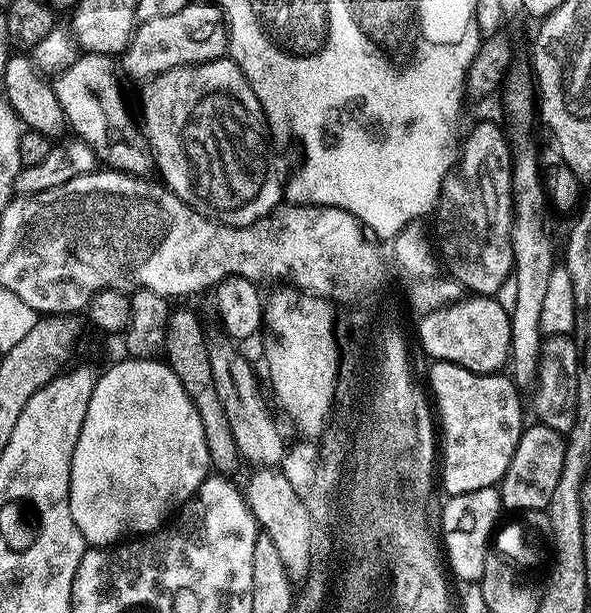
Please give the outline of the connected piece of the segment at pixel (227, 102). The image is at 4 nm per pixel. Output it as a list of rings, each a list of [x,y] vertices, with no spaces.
[[[217,58],[211,62],[197,62],[195,66],[177,66],[171,70],[165,70],[163,74],[155,74],[145,83],[142,90],[142,118],[144,133],[150,142],[150,153],[154,156],[154,165],[157,173],[162,173],[161,181],[166,189],[173,192],[181,202],[200,212],[206,218],[213,218],[216,222],[223,222],[226,226],[247,226],[256,220],[266,217],[271,210],[278,209],[284,198],[284,173],[278,167],[278,158],[274,155],[272,147],[266,143],[268,139],[268,127],[266,114],[262,110],[260,100],[256,100],[256,92],[248,84],[244,72],[234,63],[233,58]]]

